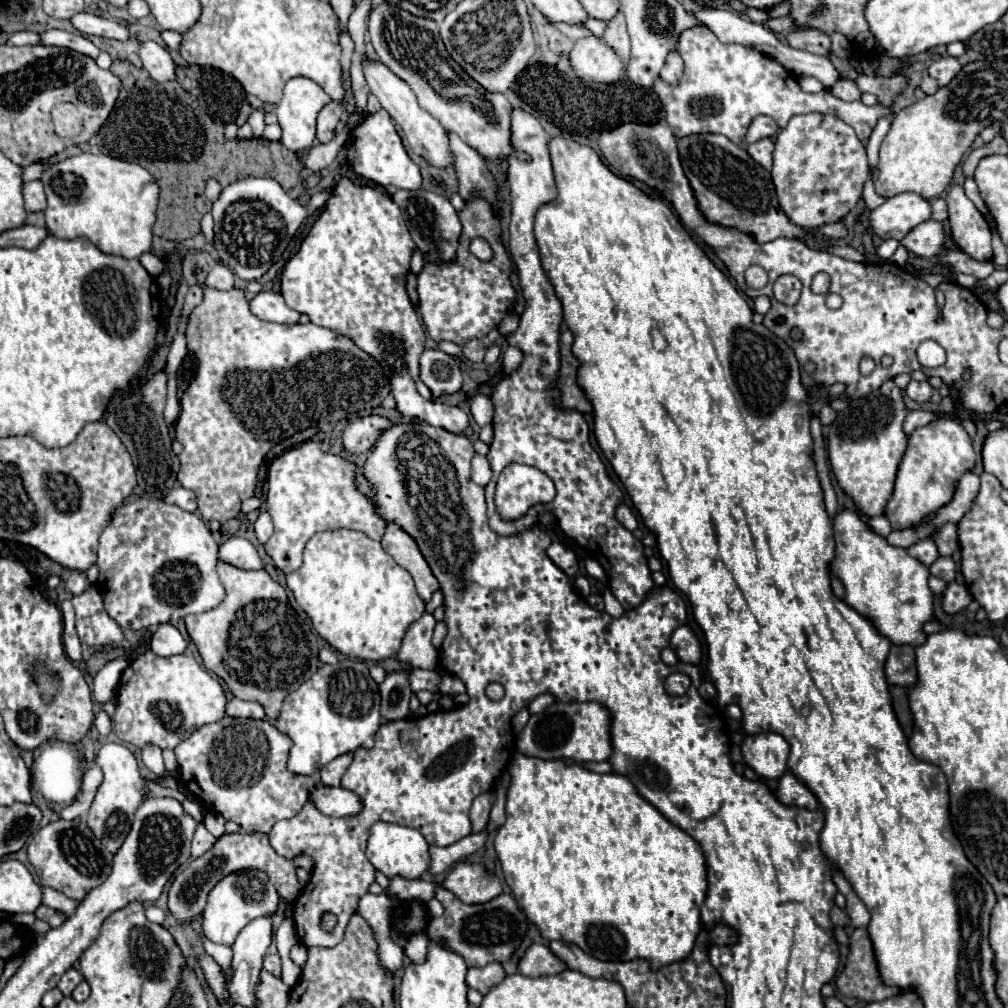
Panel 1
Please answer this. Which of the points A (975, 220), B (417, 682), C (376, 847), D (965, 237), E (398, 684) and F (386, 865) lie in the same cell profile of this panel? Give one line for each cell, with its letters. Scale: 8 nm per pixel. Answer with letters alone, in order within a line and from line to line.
A D
B
C F
E

